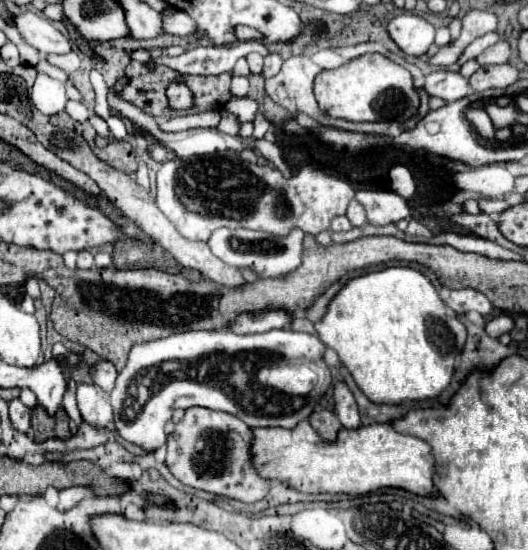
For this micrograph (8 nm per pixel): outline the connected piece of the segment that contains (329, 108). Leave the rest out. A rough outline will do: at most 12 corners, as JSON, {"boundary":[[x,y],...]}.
{"boundary":[[368,53],[318,73],[330,117],[396,121],[416,115],[412,75]]}

